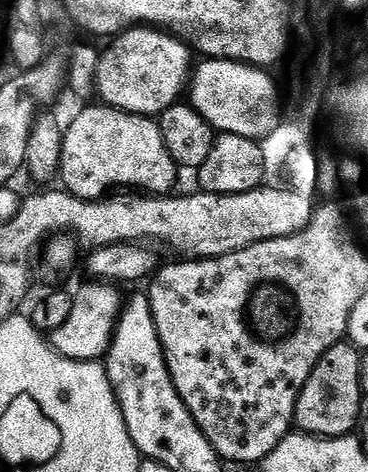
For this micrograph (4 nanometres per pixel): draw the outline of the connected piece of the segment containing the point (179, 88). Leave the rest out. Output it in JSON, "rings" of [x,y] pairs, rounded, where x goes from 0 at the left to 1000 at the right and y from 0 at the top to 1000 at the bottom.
{"rings":[[[351,59],[313,74],[296,89],[304,91],[293,100],[280,100],[261,146],[258,197],[266,208],[272,199],[269,214],[280,222],[340,233],[345,242],[432,246],[492,214],[527,146],[527,114],[514,91],[435,59]]]}

